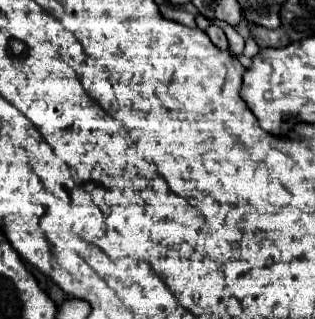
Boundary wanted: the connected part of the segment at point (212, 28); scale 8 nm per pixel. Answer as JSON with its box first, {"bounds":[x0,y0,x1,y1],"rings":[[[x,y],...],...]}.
{"bounds":[205,23,227,49],"rings":[[[211,23],[205,33],[209,35],[209,39],[211,39],[219,49],[227,49],[227,37],[225,37],[223,29],[219,29],[215,23]]]}

